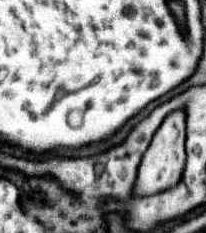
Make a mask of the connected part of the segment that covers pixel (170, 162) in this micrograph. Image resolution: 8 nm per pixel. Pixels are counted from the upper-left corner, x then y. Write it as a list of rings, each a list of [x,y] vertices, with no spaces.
[[[173,112],[159,126],[149,148],[145,150],[145,154],[141,158],[133,194],[135,196],[151,196],[151,194],[169,190],[169,188],[179,184],[183,170],[185,170],[185,120],[183,120],[183,112]]]

